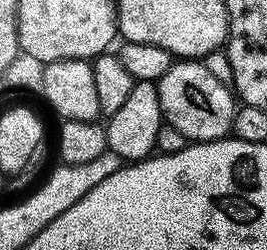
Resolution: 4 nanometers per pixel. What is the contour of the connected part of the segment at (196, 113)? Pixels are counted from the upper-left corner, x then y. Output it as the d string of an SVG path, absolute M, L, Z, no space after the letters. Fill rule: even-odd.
M201 60L174 61L173 67L156 82L162 119L177 128L190 143L226 137L233 129L233 117L239 105L226 79L216 78L205 64Z

